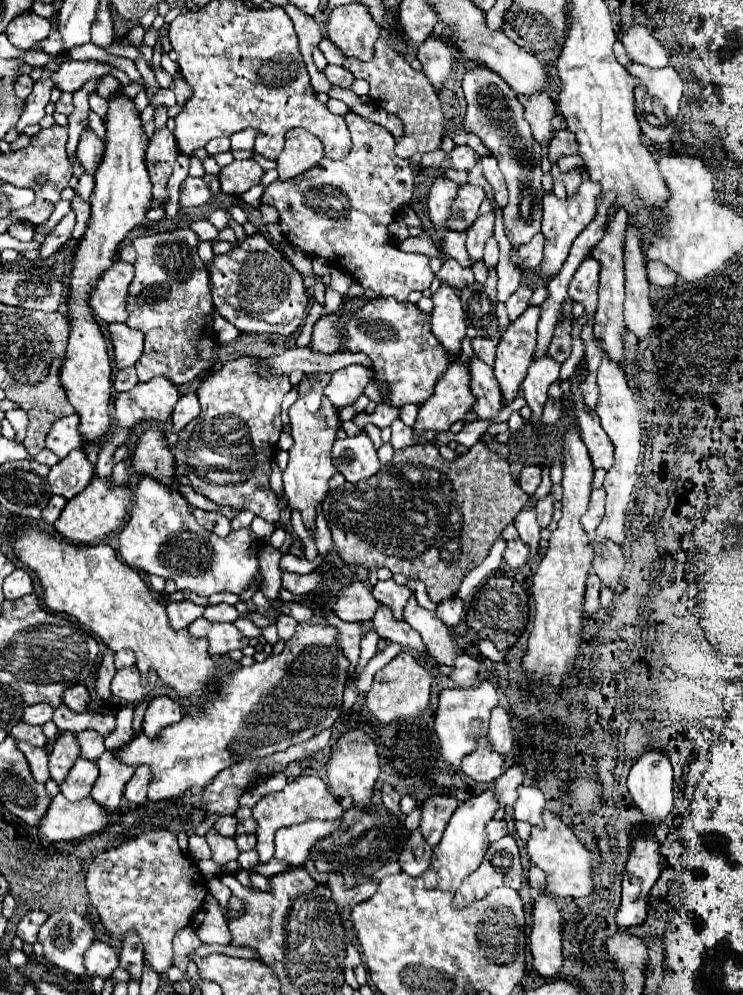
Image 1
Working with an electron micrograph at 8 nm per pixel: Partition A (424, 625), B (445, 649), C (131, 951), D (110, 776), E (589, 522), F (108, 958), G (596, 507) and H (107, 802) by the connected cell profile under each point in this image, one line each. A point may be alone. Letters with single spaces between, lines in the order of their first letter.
A B
C
D H
E G
F

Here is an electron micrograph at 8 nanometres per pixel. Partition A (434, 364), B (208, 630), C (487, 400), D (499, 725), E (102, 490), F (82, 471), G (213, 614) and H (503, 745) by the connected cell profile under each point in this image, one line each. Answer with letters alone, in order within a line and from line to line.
A
B
C
D H
E
F
G

